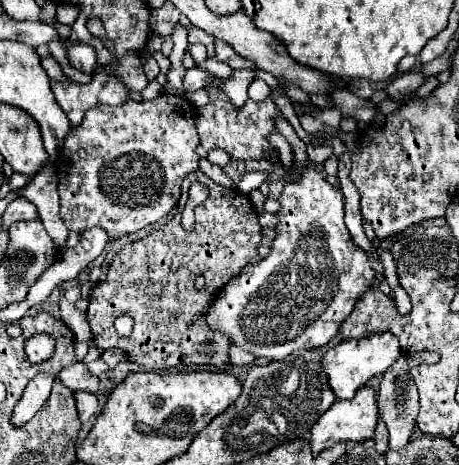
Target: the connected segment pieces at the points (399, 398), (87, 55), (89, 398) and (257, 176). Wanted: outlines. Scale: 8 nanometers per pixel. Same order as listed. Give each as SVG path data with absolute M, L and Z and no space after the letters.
M401 355L397 363L391 365L391 369L383 373L383 381L377 395L377 405L379 405L379 417L385 421L387 431L389 431L389 449L401 449L403 445L407 445L409 437L413 435L417 427L417 415L419 415L419 391L415 387L413 377L409 375L405 355Z
M65 39L63 45L65 45L71 67L75 67L75 69L79 69L83 73L95 71L95 65L97 65L95 47L87 45L87 43L69 43L69 39Z
M75 391L75 399L77 399L79 419L87 421L97 409L97 397L93 393L87 393L87 391Z
M249 171L247 175L241 177L241 181L237 183L237 189L239 189L241 193L251 193L251 191L257 189L265 179L267 179L267 175L265 175L263 171Z

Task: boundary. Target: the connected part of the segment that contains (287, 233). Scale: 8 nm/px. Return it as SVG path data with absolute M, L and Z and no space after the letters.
M307 167L299 181L285 183L279 203L279 223L275 227L269 255L255 265L245 265L239 275L215 293L205 311L207 327L227 335L233 345L269 361L285 359L301 347L327 345L337 335L343 319L353 311L359 295L363 295L377 277L365 251L353 243L343 223L343 195L327 183L319 171Z

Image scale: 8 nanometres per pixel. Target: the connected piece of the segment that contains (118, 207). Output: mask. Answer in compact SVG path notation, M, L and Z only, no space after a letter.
M159 95L153 101L133 101L133 99L129 99L129 101L125 101L123 105L117 105L117 107L93 107L91 111L87 111L81 125L77 125L75 129L69 131L69 137L65 139L63 151L59 155L59 165L61 167L57 167L57 175L59 175L59 197L61 197L61 219L63 219L63 223L71 231L85 231L85 229L91 229L91 227L99 225L99 227L105 227L109 231L109 235L115 239L115 237L123 237L123 235L129 235L129 233L137 233L137 231L145 229L147 225L159 221L163 215L167 215L177 205L181 183L183 183L185 175L189 175L191 171L197 171L199 155L195 153L195 149L197 149L199 143L201 141L199 141L199 133L197 133L197 127L195 127L195 119L185 117L185 113L181 113L173 103L169 103L169 97L165 97L165 95Z

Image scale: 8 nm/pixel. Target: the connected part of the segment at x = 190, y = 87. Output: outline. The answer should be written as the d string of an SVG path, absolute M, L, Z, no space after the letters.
M199 67L187 69L187 73L185 73L185 93L203 89L205 85L209 85L207 79L209 79L209 73L205 69L199 69Z

